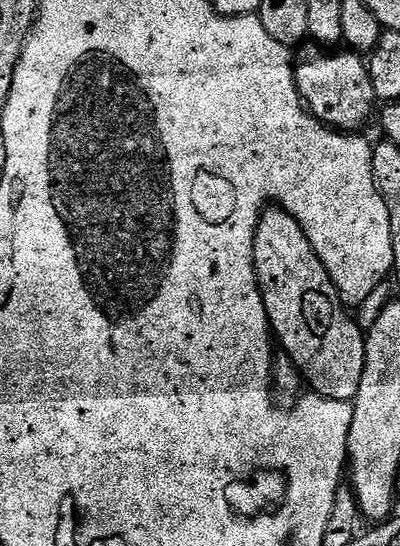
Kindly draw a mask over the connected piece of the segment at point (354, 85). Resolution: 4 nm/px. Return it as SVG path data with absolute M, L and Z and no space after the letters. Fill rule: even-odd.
M315 44L305 45L299 53L294 58L296 87L304 99L305 106L308 107L308 113L313 114L320 122L325 122L333 130L363 131L363 126L371 118L373 121L374 111L378 106L374 84L370 84L367 61L355 52L336 54L340 52L333 52ZM372 109L374 109L373 114Z

